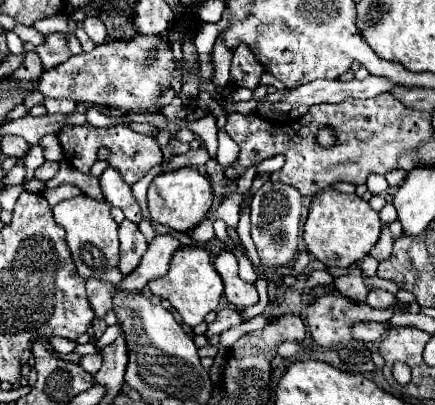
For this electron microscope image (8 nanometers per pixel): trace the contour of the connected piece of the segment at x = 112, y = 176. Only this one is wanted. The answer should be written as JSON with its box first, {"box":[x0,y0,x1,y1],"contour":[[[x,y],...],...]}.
{"box":[100,166,142,224],"contour":[[[108,166],[102,172],[100,186],[102,186],[106,202],[120,208],[130,222],[134,222],[134,224],[142,222],[142,212],[140,212],[140,206],[138,206],[138,202],[134,200],[132,192],[130,192],[130,186],[124,184],[124,180],[120,180],[120,174],[112,166]]]}

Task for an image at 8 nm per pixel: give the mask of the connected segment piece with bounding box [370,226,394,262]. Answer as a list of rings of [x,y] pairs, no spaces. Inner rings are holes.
[[[384,226],[384,228],[382,228],[382,234],[380,234],[378,242],[376,242],[376,246],[370,250],[370,256],[376,258],[378,262],[384,262],[384,260],[390,256],[390,252],[392,252],[392,244],[394,244],[394,240],[392,240],[392,236],[388,234],[388,228]]]

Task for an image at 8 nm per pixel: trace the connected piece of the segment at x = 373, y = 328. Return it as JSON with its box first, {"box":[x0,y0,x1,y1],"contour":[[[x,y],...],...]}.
{"box":[352,322,388,342],"contour":[[[356,322],[356,324],[352,324],[352,338],[362,340],[362,342],[376,342],[376,340],[382,338],[384,328],[388,328],[388,324]]]}

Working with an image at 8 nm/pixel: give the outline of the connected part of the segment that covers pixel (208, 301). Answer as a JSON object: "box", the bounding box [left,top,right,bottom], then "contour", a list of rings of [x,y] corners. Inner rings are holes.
{"box":[148,246,222,326],"contour":[[[186,246],[186,248],[178,248],[172,256],[172,264],[166,276],[162,278],[154,278],[148,282],[148,288],[152,290],[152,294],[158,294],[160,298],[166,298],[182,316],[182,320],[188,326],[196,326],[200,322],[204,322],[204,316],[212,310],[216,310],[220,296],[222,296],[222,278],[218,276],[216,268],[212,266],[210,254],[204,248],[198,246]]]}

